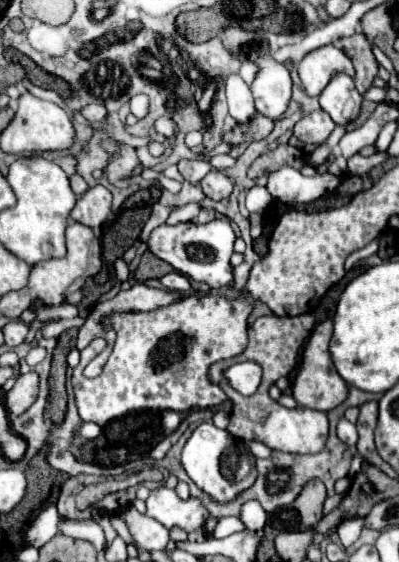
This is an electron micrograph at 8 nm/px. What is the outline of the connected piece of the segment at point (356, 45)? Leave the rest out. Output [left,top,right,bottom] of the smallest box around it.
[334,32,378,94]

